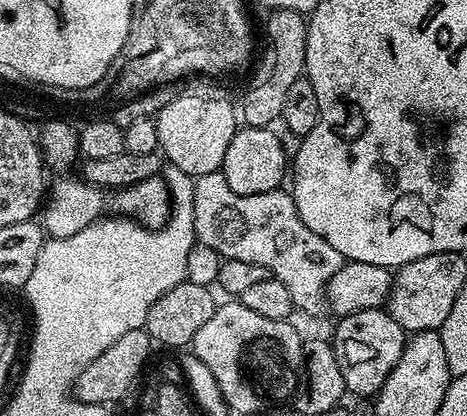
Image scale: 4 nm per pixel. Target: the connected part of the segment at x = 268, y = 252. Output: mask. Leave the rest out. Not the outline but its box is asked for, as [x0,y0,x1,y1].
[194,170,346,315]

